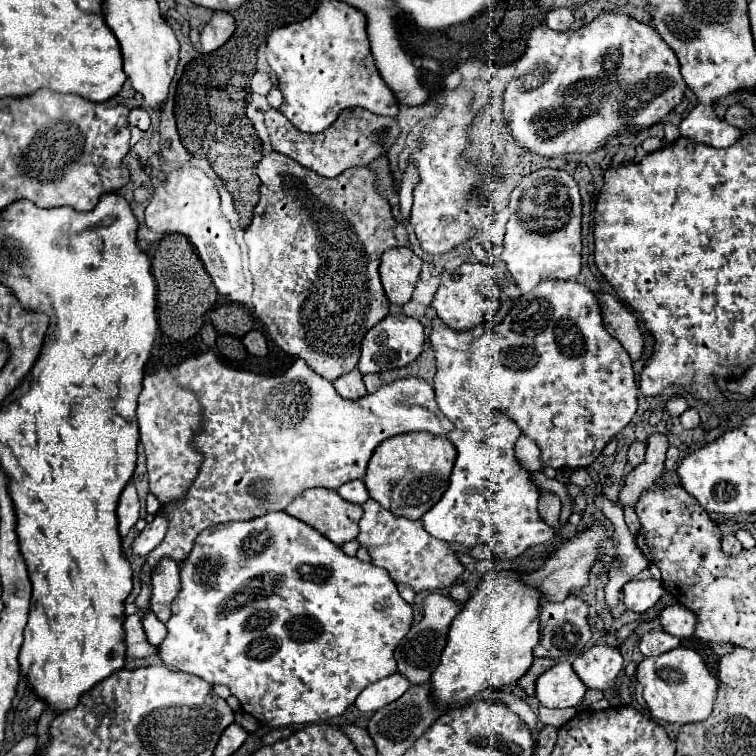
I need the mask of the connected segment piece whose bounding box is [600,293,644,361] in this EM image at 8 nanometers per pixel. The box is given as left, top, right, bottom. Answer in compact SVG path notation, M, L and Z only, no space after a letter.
M606 293L600 295L600 305L602 305L606 331L622 343L622 347L628 351L632 361L640 359L644 351L644 335L638 327L634 313L626 305L622 305L612 295L606 295Z

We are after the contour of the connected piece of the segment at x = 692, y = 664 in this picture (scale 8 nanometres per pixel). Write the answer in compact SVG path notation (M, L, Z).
M676 647L660 657L646 657L636 669L636 701L656 721L666 723L698 723L708 719L714 707L718 681L706 669L702 657L686 647Z

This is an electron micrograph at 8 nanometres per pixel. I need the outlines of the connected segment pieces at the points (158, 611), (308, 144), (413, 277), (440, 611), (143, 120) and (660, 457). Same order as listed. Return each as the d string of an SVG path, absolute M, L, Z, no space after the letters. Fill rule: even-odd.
M162 559L162 563L158 563L158 567L154 567L154 571L150 573L150 585L150 609L162 623L166 623L166 619L170 619L172 599L180 591L178 563L174 559Z
M270 109L266 113L266 129L270 133L274 151L288 155L302 167L308 167L322 177L338 177L346 169L366 167L368 163L378 159L384 151L388 151L400 135L400 127L396 119L378 117L364 109L342 111L340 117L332 123L332 129L324 129L318 135L308 135L308 133L298 131L296 127L290 125L290 121L280 111Z
M394 247L382 255L380 281L390 303L404 305L412 299L422 259L408 247Z
M430 593L424 597L424 619L418 625L412 625L408 635L402 639L402 643L394 651L398 673L404 675L412 685L430 681L434 667L438 667L438 657L442 655L442 649L446 645L450 623L458 615L460 609L462 609L462 605L452 601L448 595Z
M142 107L132 109L132 111L130 111L128 121L130 121L130 125L136 125L136 127L138 127L138 129L142 129L142 131L146 131L146 129L150 127L150 115L148 115Z
M654 431L648 437L648 449L644 461L626 477L626 485L620 491L620 505L636 505L638 497L654 485L662 471L664 471L664 461L666 461L666 451L668 451L668 439L666 435Z

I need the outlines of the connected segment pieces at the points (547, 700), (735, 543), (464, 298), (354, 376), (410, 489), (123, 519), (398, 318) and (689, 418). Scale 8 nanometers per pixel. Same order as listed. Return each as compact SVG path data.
M568 661L556 663L536 681L536 699L548 709L566 709L582 703L586 685L574 673Z
M724 535L722 537L722 549L726 553L730 553L730 555L738 555L742 551L742 545L740 545L740 541L734 535Z
M462 263L454 271L444 271L440 275L440 287L432 299L432 309L436 315L454 331L470 331L484 323L490 311L500 307L500 285L490 275L490 265L486 263Z
M352 369L350 373L344 373L334 381L334 389L344 399L358 399L366 395L366 387L362 383L362 373L358 369Z
M402 433L382 441L364 475L364 485L374 501L382 503L384 509L398 517L420 519L428 509L432 509L448 487L448 477L456 459L456 449L446 437L432 433Z
M132 483L124 487L116 513L118 513L118 531L122 537L126 537L140 517L140 503L138 503L138 495Z
M388 315L382 319L378 325L374 325L364 341L362 341L362 353L358 361L358 369L364 373L376 373L384 369L394 369L394 367L404 367L412 363L424 349L424 327L418 319L406 317L406 315Z
M689 407L681 416L680 423L686 429L691 429L700 424L700 417L698 410L693 407Z

